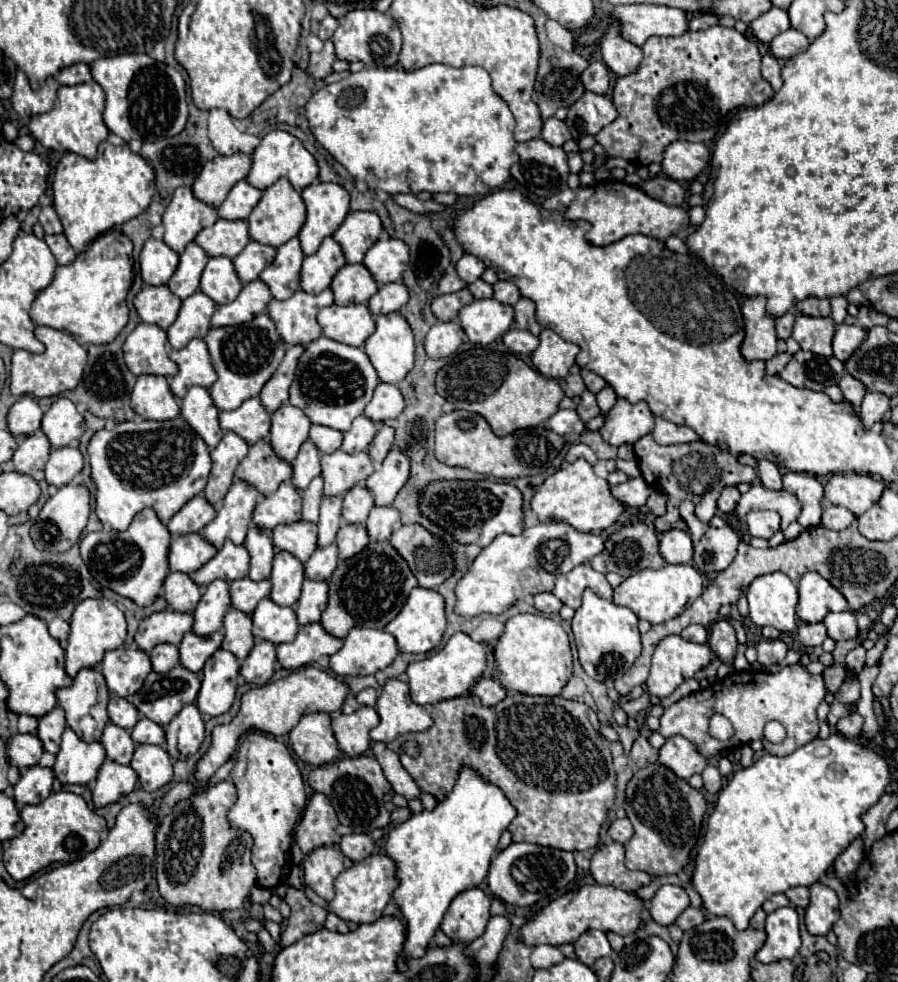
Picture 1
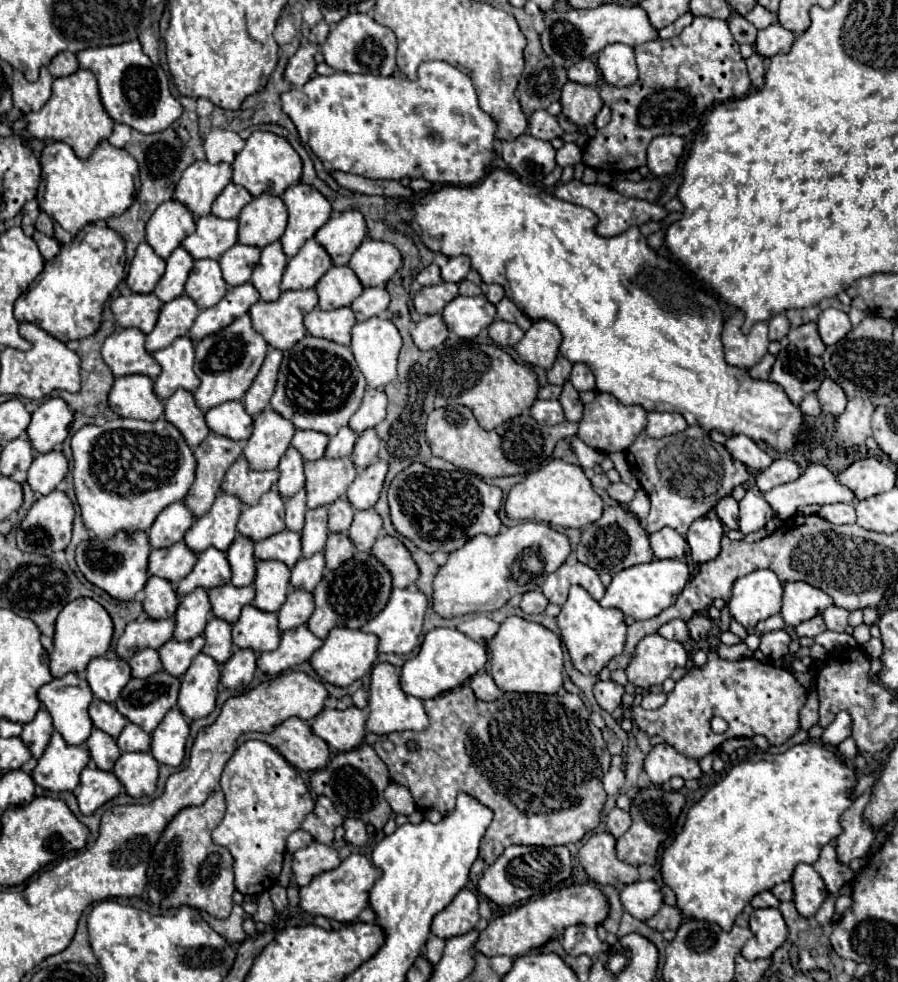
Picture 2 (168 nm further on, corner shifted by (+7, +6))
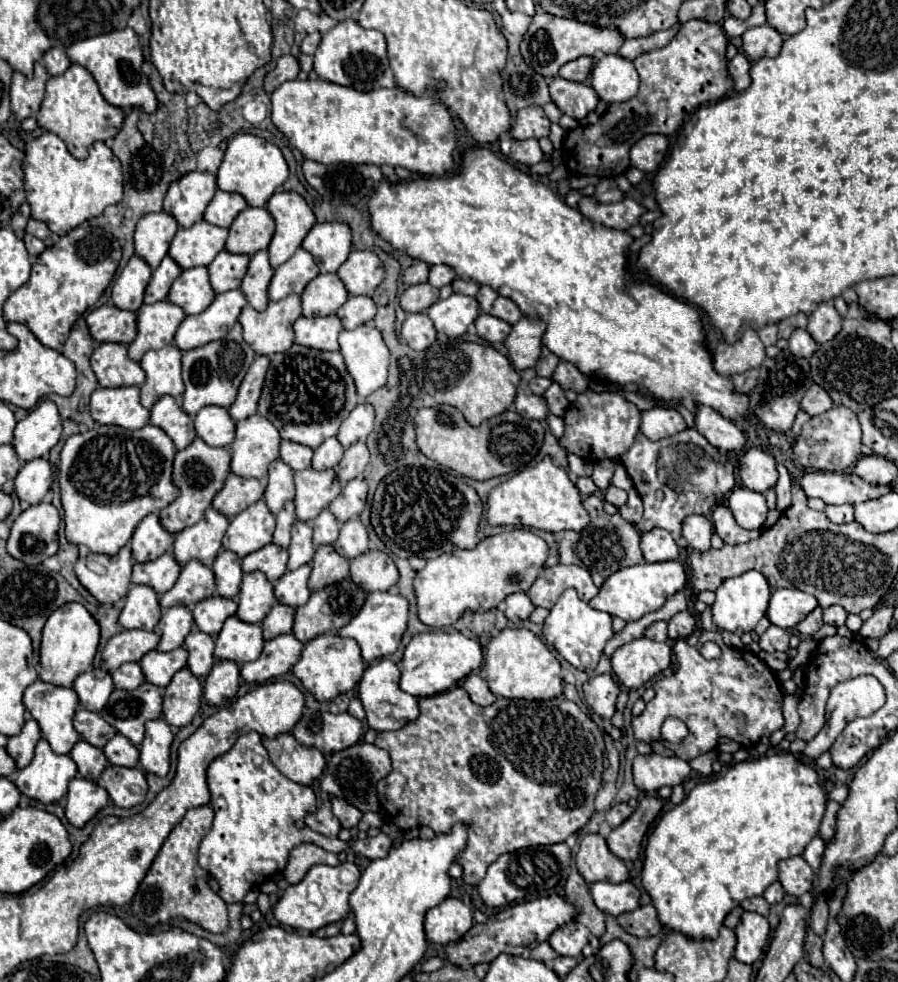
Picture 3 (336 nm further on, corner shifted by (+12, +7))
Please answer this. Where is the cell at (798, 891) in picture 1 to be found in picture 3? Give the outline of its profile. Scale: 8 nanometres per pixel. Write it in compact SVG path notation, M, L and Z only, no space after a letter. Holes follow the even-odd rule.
M776 881L776 883L772 883L766 891L764 891L764 899L770 903L770 905L774 905L774 903L780 903L782 899L784 899L784 891L782 891L782 885Z

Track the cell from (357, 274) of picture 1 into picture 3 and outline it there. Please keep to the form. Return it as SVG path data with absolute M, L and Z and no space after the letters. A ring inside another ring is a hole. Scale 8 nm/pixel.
M338 275L314 277L302 293L302 315L304 317L326 317L334 315L340 305L348 299L348 291Z

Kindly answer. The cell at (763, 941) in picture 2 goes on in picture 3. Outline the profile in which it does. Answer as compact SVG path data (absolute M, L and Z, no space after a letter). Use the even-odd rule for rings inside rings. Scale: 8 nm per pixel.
M746 911L742 915L738 927L734 929L734 933L738 939L734 959L738 959L740 963L746 963L746 965L752 965L754 961L758 961L764 951L764 945L768 941L768 935L770 935L768 919L758 913Z

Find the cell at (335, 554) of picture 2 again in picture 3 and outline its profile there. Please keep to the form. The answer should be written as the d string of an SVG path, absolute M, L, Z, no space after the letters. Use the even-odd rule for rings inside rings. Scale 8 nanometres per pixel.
M332 545L316 547L310 573L310 591L318 591L322 587L348 579L348 563L350 561L342 559Z

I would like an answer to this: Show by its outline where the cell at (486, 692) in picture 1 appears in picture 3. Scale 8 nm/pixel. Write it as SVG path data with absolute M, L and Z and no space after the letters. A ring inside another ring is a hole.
M470 673L466 679L464 679L464 689L468 691L470 699L476 703L476 705L492 705L496 701L496 695L488 689L488 683L478 675L478 673Z

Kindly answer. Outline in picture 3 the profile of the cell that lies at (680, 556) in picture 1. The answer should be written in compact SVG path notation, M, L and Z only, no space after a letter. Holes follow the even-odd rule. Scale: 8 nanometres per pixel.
M654 529L648 533L642 533L642 541L640 541L644 559L648 563L660 563L660 561L672 561L678 559L678 545L672 539L672 535L668 531L662 529Z

